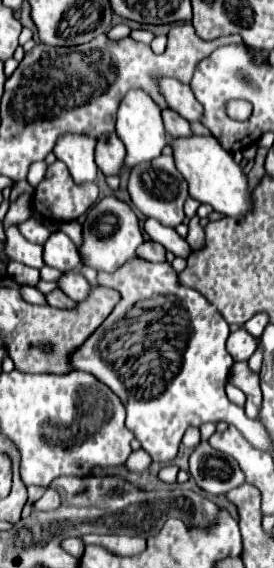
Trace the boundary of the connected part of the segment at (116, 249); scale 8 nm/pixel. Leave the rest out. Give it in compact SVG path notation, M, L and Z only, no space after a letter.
M102 199L86 215L86 221L82 225L82 245L78 251L80 251L82 265L92 267L96 271L104 271L104 273L114 273L126 261L136 257L136 247L142 241L144 241L142 231L134 211L126 209L124 201Z

